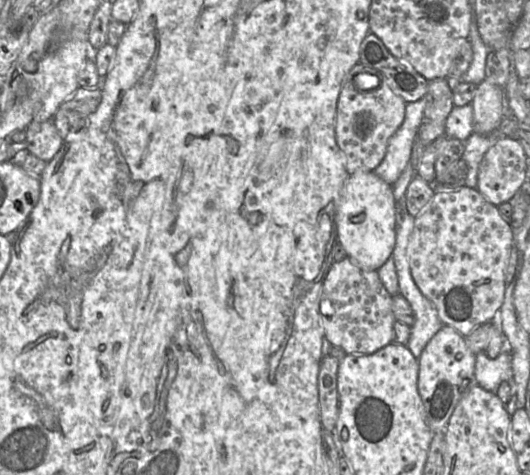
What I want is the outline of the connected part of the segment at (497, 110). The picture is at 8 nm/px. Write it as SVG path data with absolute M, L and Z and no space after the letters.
M484 80L477 85L470 105L473 109L473 131L489 134L496 131L503 120L504 89Z

